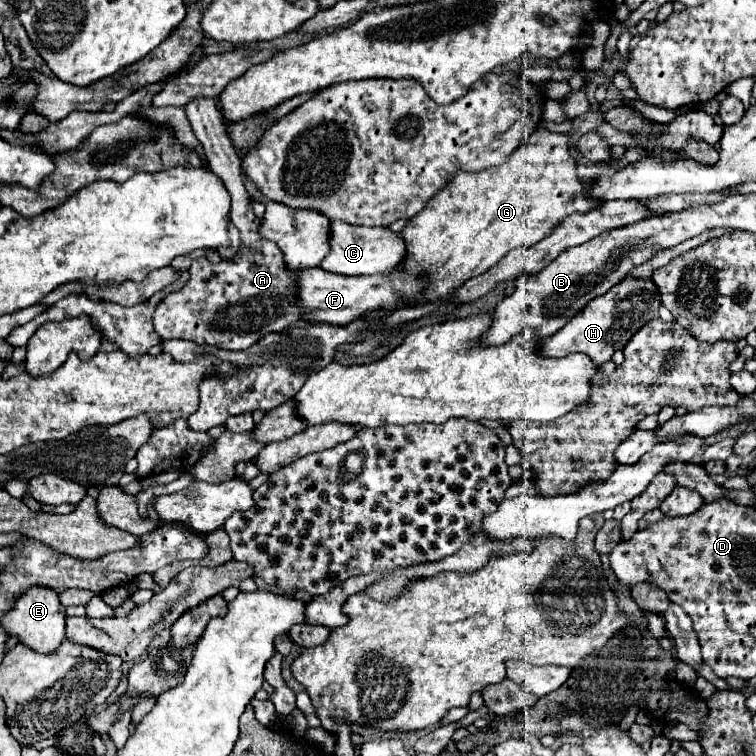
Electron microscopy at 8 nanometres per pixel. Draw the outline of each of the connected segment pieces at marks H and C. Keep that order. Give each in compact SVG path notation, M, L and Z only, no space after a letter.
M626 278L620 284L616 284L612 290L608 290L604 296L594 298L578 316L574 316L564 328L560 328L554 336L542 340L542 348L538 346L542 356L548 358L564 358L574 352L582 352L594 360L594 364L602 366L612 358L616 350L622 350L626 342L642 328L642 324L658 318L660 308L660 296L656 286L650 280L636 280Z
M330 220L330 252L322 260L320 268L346 274L346 276L360 276L360 274L382 274L398 268L406 258L406 246L398 234L390 232L388 228L368 228L368 226L350 226L342 224L340 220Z

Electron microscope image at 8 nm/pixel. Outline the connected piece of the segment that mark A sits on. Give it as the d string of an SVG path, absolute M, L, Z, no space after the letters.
M264 240L258 248L242 244L240 252L220 264L212 264L204 256L192 262L188 284L168 294L154 310L154 328L160 338L190 340L222 350L246 350L262 336L302 320L302 312L296 304L296 276L294 270L284 266L280 248Z

